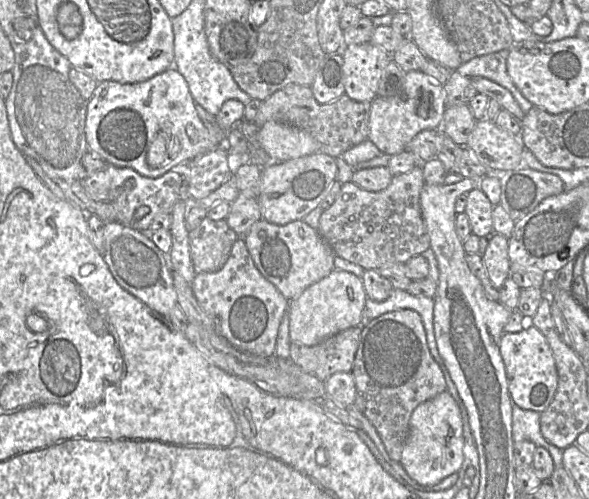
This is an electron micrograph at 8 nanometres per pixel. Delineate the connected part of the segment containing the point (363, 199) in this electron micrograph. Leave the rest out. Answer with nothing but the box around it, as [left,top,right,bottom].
[317,164,431,270]

